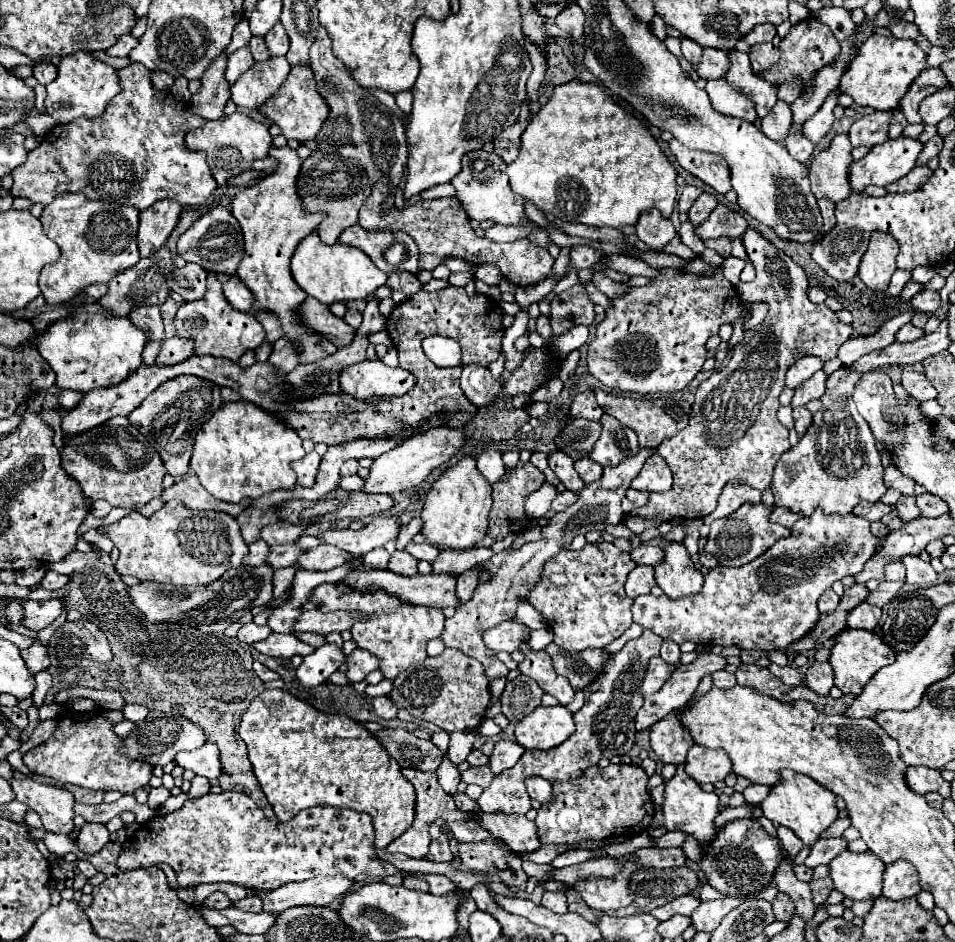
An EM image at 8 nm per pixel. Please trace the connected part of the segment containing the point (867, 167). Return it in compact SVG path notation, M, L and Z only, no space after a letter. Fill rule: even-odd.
M889 139L875 145L863 159L853 161L849 167L849 185L861 193L867 185L889 185L907 175L917 161L923 145L915 139Z

